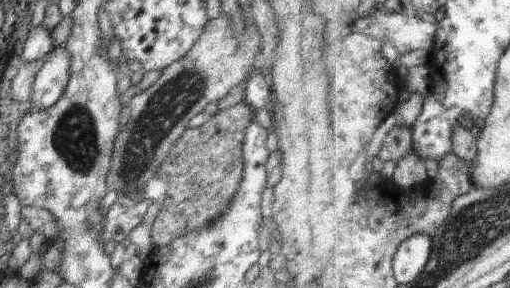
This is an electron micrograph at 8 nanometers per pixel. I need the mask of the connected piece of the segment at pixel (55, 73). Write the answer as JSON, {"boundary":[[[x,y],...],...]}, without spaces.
{"boundary":[[[58,46],[45,55],[46,60],[35,74],[31,86],[31,105],[49,109],[61,99],[70,78],[71,56],[66,46]]]}

